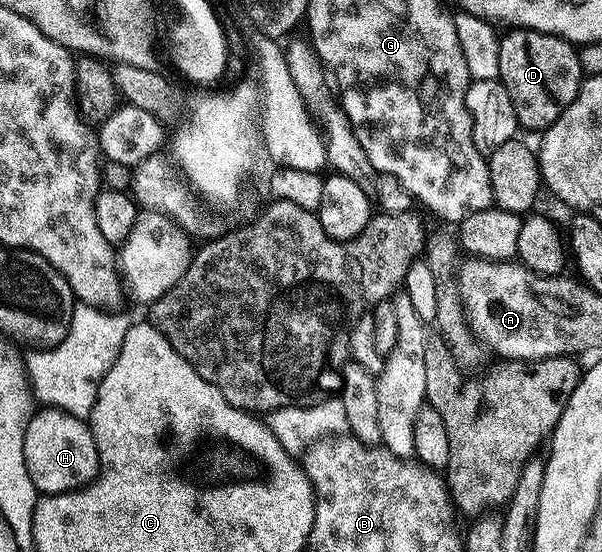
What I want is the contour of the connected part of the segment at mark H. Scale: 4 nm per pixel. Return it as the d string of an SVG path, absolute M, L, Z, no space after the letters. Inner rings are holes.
M41 408L34 413L33 421L25 429L23 456L27 476L31 476L31 484L35 484L41 496L80 490L97 477L99 469L99 456L88 421L56 408Z

